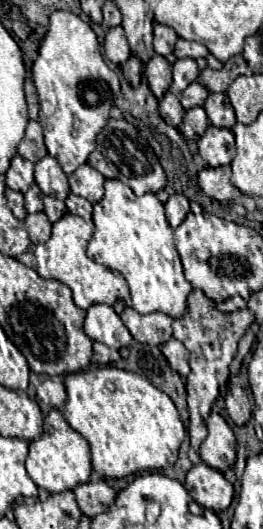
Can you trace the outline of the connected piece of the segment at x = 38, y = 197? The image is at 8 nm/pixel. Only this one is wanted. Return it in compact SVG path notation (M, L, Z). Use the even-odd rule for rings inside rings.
M32 183L32 187L24 193L24 205L26 205L28 213L42 211L42 191L38 189L36 183Z

